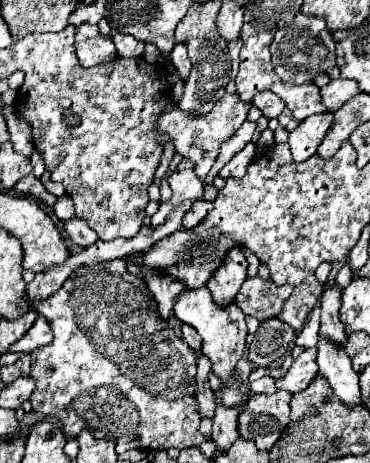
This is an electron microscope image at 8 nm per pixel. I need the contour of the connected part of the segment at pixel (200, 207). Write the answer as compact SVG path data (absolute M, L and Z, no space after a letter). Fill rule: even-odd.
M198 200L198 202L192 206L192 210L184 216L184 220L182 220L184 228L194 228L194 226L198 226L198 224L206 218L206 214L208 214L210 210L212 210L212 202Z

